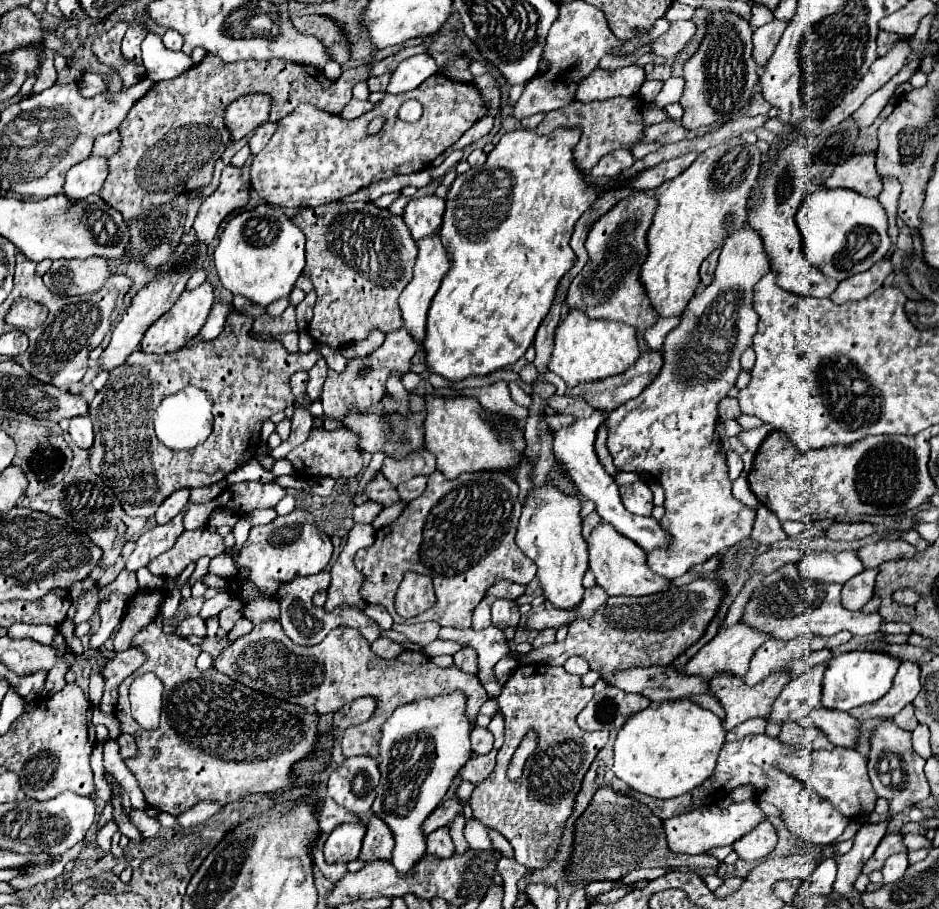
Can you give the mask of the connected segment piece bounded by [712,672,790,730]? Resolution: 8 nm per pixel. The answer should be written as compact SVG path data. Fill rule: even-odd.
M718 672L712 678L712 694L726 708L724 728L730 730L736 724L754 716L766 718L772 710L774 698L778 698L786 682L790 682L790 672L770 674L766 680L758 682L756 686L746 686L742 678L734 674Z

